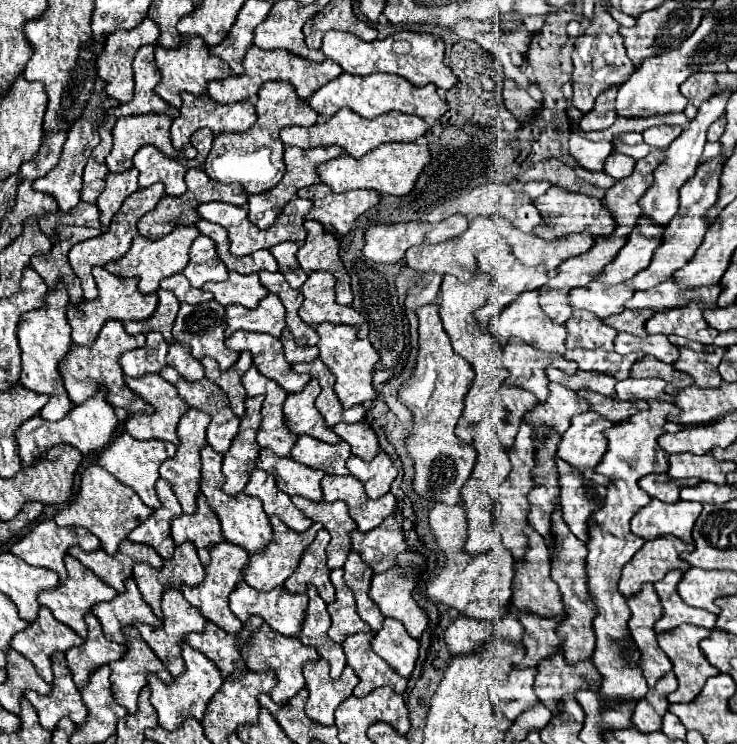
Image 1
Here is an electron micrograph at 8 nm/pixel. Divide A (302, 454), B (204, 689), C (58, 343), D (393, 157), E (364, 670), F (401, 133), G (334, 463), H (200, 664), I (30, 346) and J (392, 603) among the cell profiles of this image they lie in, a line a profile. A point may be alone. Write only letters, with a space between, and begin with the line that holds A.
A G
B H
C I
D
E
F
J

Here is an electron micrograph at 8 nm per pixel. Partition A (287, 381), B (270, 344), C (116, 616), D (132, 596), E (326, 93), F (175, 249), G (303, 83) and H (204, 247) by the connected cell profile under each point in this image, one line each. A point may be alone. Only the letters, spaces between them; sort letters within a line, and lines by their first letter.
A B
C D
E
F
G
H

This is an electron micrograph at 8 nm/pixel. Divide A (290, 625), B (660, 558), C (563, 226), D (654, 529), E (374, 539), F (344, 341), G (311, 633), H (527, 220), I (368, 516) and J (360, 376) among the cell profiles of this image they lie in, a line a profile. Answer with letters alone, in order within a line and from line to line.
A
B
C
D
E
F J
G
H
I

